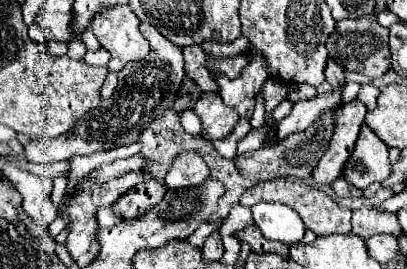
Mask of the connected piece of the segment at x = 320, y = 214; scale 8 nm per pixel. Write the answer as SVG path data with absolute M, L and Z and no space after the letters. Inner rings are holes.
M269 179L263 181L251 189L247 189L241 195L241 205L255 205L261 201L277 201L283 205L289 205L291 209L295 209L303 223L315 233L315 235L331 235L331 233L341 233L341 235L349 235L351 233L351 209L347 207L339 207L327 193L323 193L321 189L313 187L309 181L293 181L293 179Z

